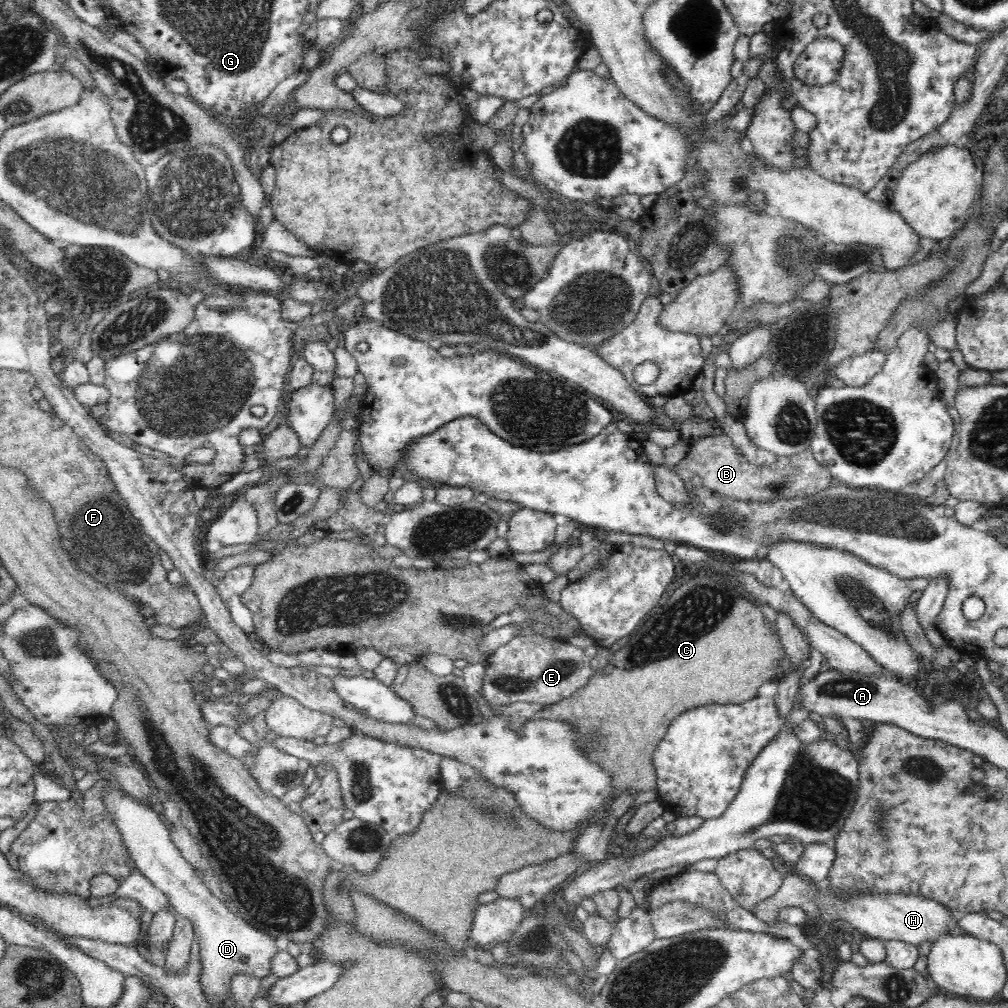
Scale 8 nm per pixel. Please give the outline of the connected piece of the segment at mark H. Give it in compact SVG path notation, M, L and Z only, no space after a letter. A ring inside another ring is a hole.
M798 870L788 871L783 876L780 892L766 902L760 902L754 910L758 920L766 924L777 922L777 913L784 906L794 906L802 909L808 917L822 917L833 922L848 923L850 931L856 930L874 939L902 940L909 944L919 946L922 942L930 940L934 943L943 935L948 935L948 930L954 930L957 918L942 904L920 897L919 895L904 895L903 893L874 893L874 891L853 891L842 893L840 889L830 884L824 892L816 887L816 883Z

